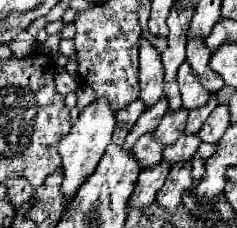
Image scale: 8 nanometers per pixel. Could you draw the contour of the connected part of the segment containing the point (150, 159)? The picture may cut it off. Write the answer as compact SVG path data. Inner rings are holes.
M147 133L145 137L141 137L135 145L133 145L133 155L139 159L141 167L149 167L149 165L157 165L163 159L163 143L157 145L157 141L151 137L153 133Z

